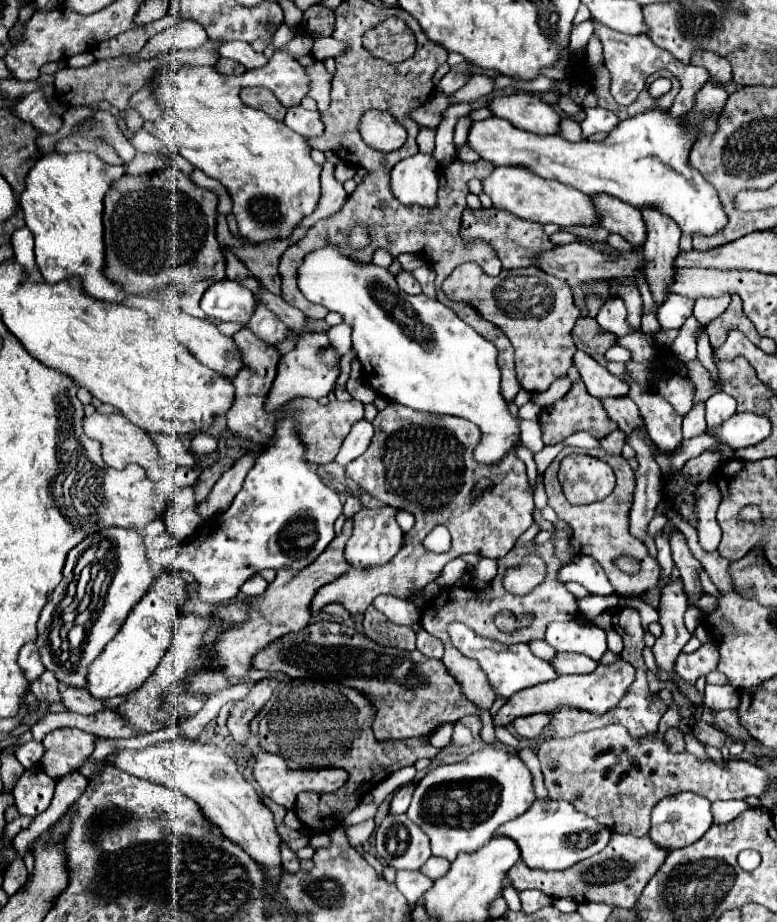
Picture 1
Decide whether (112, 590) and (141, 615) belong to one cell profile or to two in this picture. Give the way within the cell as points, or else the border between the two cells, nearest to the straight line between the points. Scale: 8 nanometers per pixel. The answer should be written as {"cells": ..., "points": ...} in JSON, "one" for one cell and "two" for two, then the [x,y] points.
{"cells":"two","points":[[87,674],[89,665],[103,652],[105,645],[121,630],[133,607],[151,589],[156,579]]}

